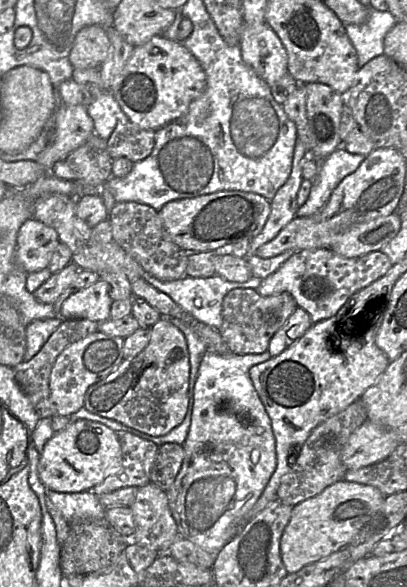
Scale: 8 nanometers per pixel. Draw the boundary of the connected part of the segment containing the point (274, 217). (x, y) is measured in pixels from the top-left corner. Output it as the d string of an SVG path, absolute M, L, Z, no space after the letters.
M297 138L291 173L285 184L270 200L270 215L260 234L252 239L248 250L249 254L255 255L256 250L261 245L274 239L280 230L296 217L299 208L297 205L297 193L303 180L301 167L305 155L304 144Z

